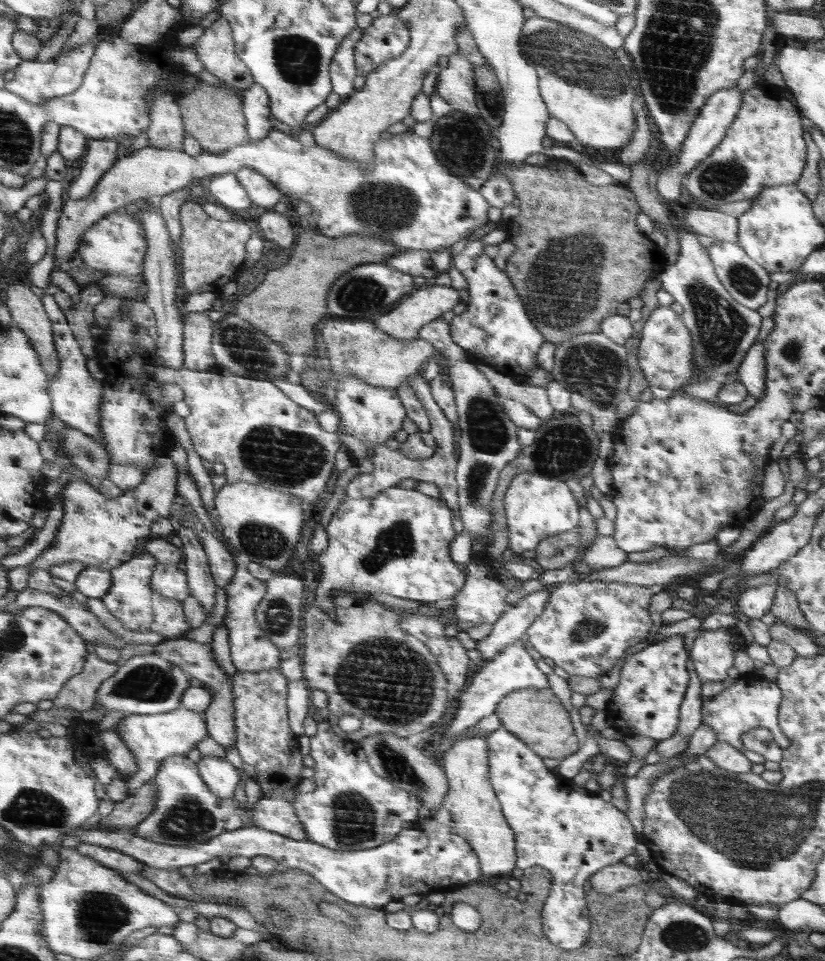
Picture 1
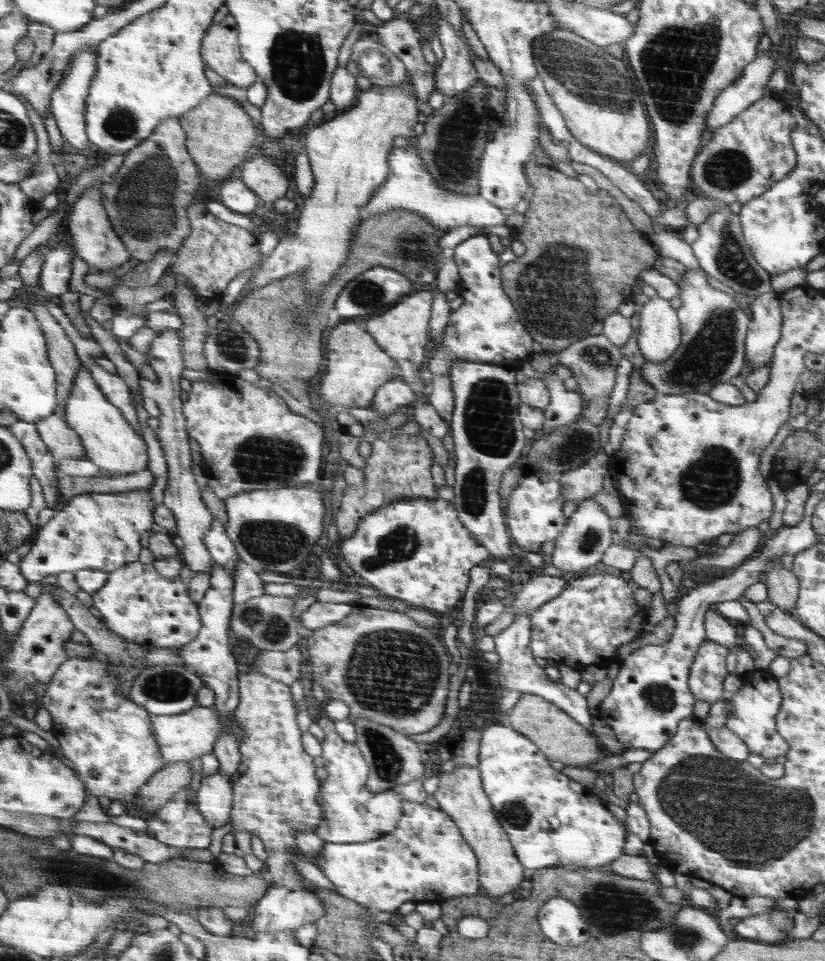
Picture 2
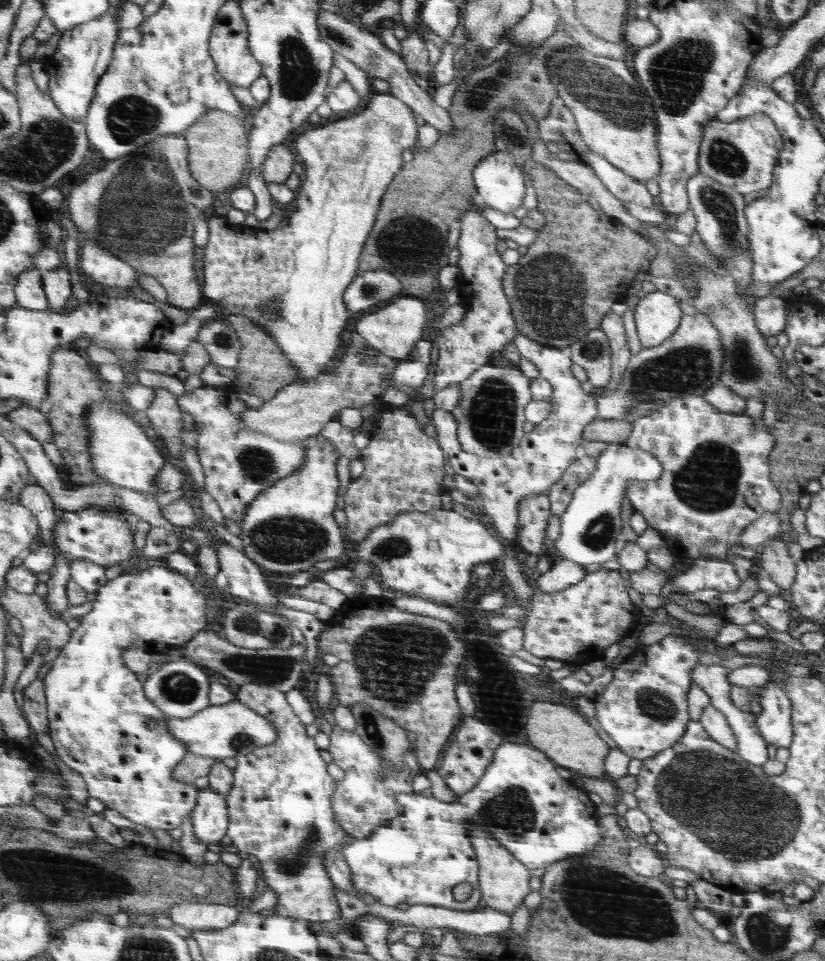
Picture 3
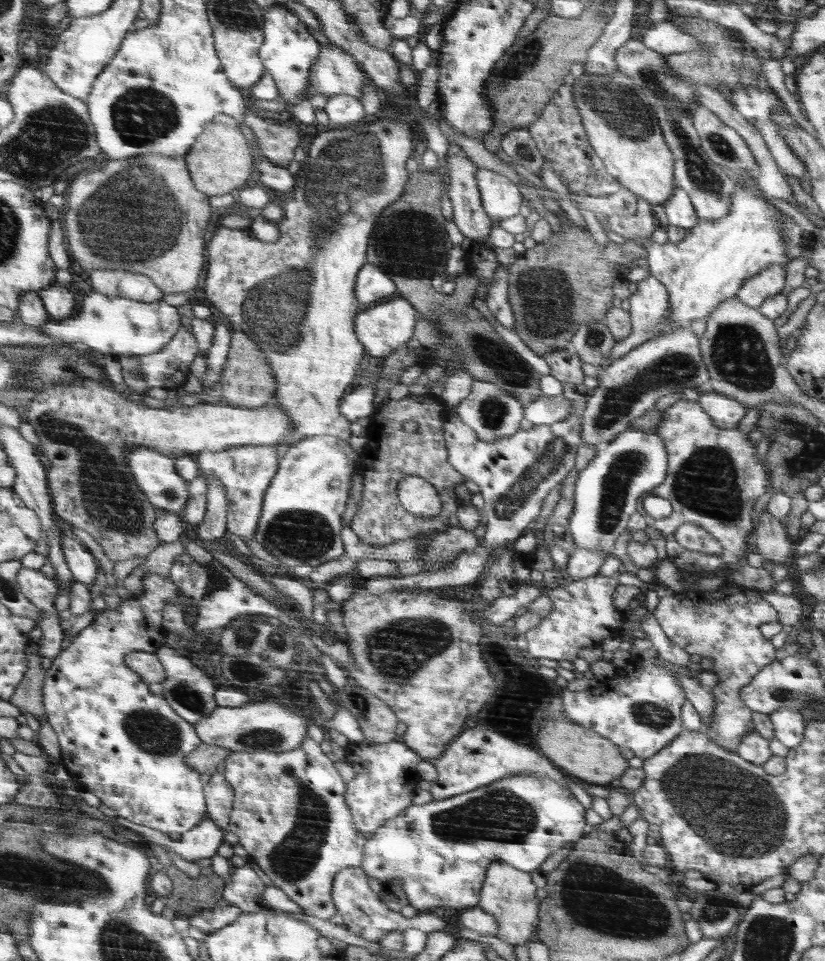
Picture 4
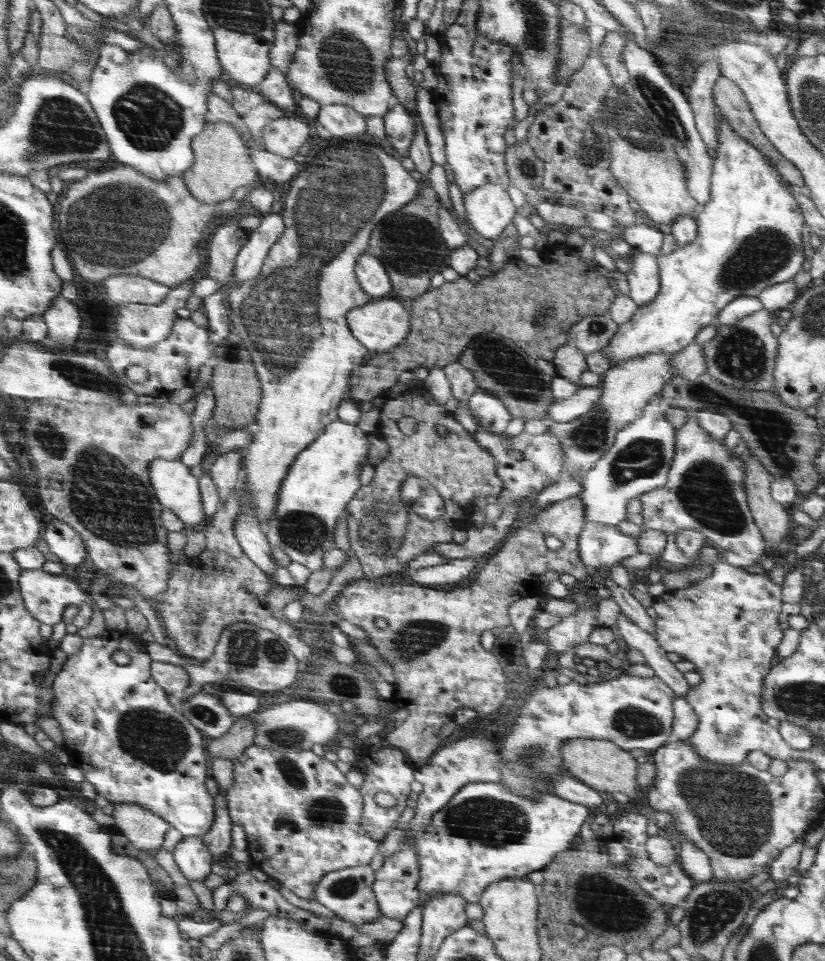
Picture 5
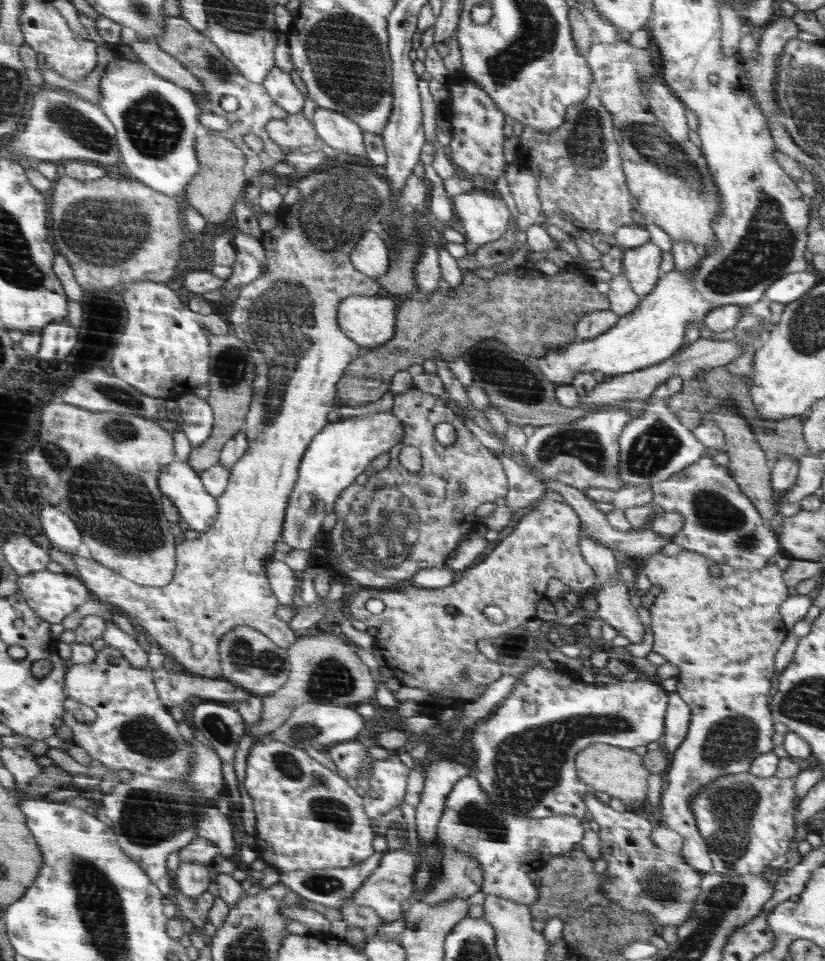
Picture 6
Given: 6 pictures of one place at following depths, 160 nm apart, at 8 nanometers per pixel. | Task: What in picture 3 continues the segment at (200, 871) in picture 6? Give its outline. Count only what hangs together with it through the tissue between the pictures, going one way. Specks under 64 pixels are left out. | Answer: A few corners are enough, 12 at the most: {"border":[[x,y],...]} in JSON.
{"border":[[204,788],[191,816],[202,844],[220,844],[229,825],[225,798]]}

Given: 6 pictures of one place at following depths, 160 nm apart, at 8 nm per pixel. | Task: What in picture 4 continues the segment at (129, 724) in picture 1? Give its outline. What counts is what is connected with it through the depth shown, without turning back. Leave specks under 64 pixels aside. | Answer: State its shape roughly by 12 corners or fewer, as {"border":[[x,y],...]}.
{"border":[[269,698],[216,707],[195,725],[233,753],[290,752],[306,716]]}

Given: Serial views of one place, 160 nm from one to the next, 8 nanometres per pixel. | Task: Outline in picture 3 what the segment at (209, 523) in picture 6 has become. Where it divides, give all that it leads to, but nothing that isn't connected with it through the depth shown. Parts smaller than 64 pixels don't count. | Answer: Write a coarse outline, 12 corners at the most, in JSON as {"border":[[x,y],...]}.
{"border":[[92,405],[99,475],[156,495],[166,462],[123,411]]}

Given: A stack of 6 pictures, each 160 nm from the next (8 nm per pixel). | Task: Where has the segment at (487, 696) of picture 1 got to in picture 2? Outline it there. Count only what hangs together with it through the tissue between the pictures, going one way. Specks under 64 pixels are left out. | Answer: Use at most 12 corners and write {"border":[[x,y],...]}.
{"border":[[529,612],[494,636],[505,693],[548,699],[594,737],[586,697],[551,680],[529,647]]}

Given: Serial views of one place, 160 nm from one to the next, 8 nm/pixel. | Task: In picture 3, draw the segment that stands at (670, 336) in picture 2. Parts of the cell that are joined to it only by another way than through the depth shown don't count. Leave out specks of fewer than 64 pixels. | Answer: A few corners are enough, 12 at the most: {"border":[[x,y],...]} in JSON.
{"border":[[658,290],[633,311],[642,347],[658,347],[683,320]]}

